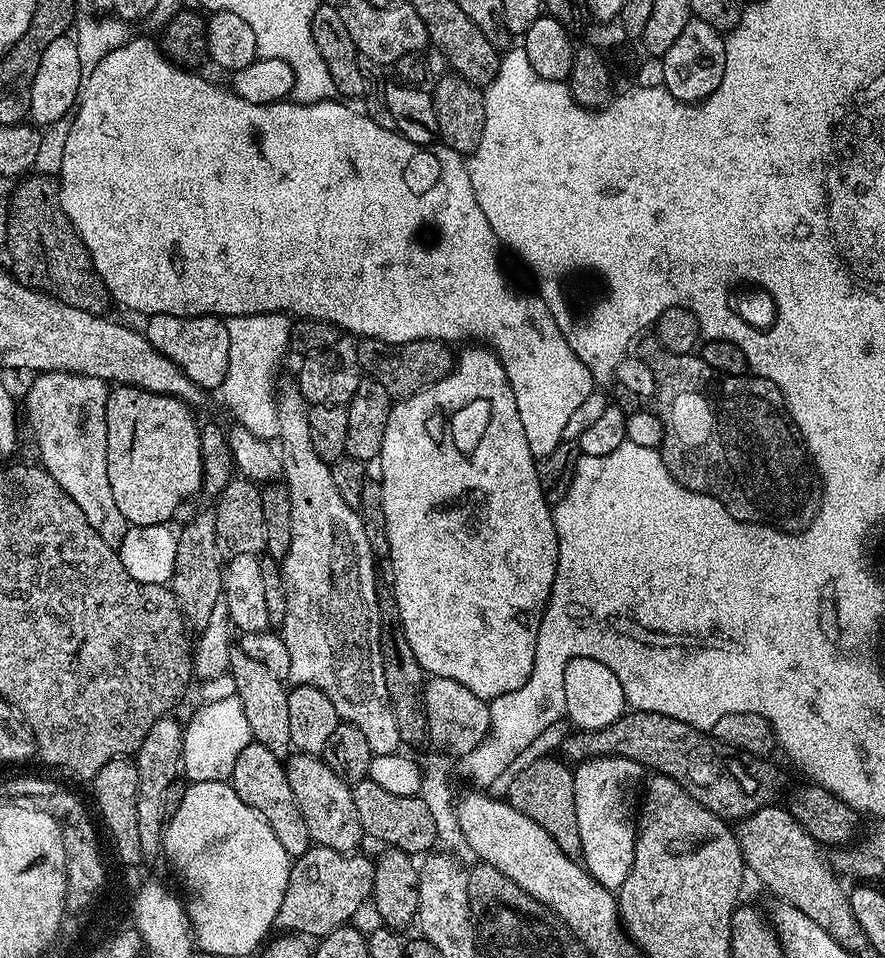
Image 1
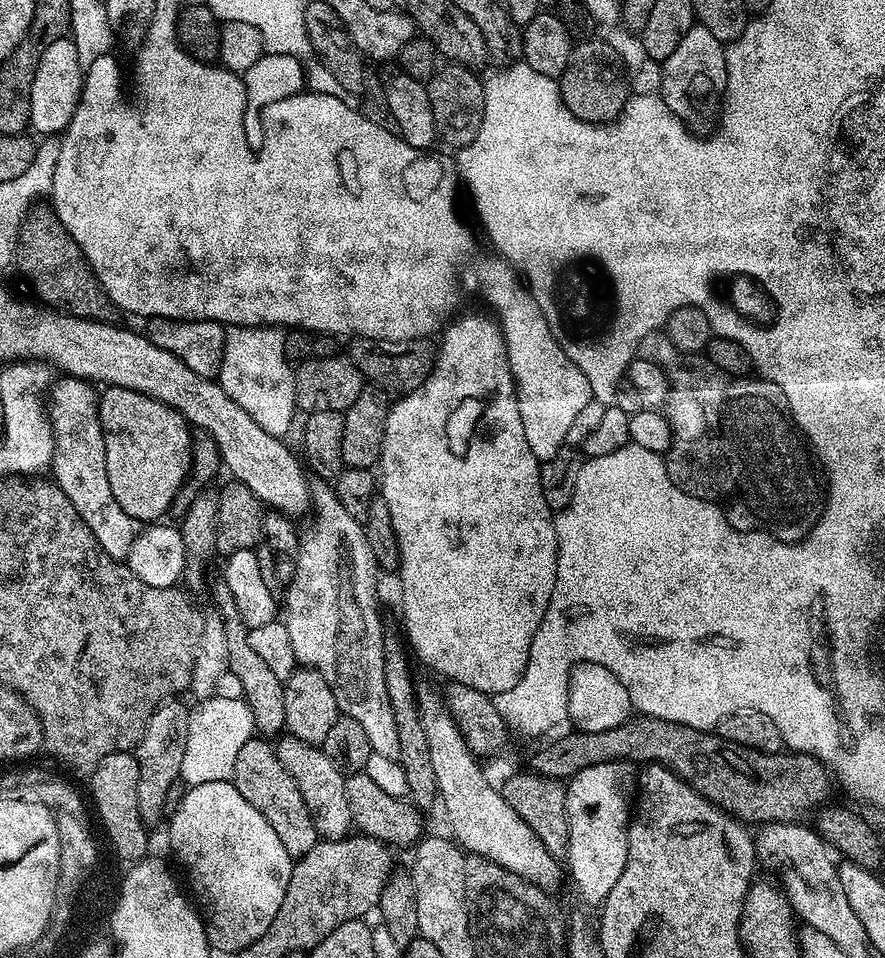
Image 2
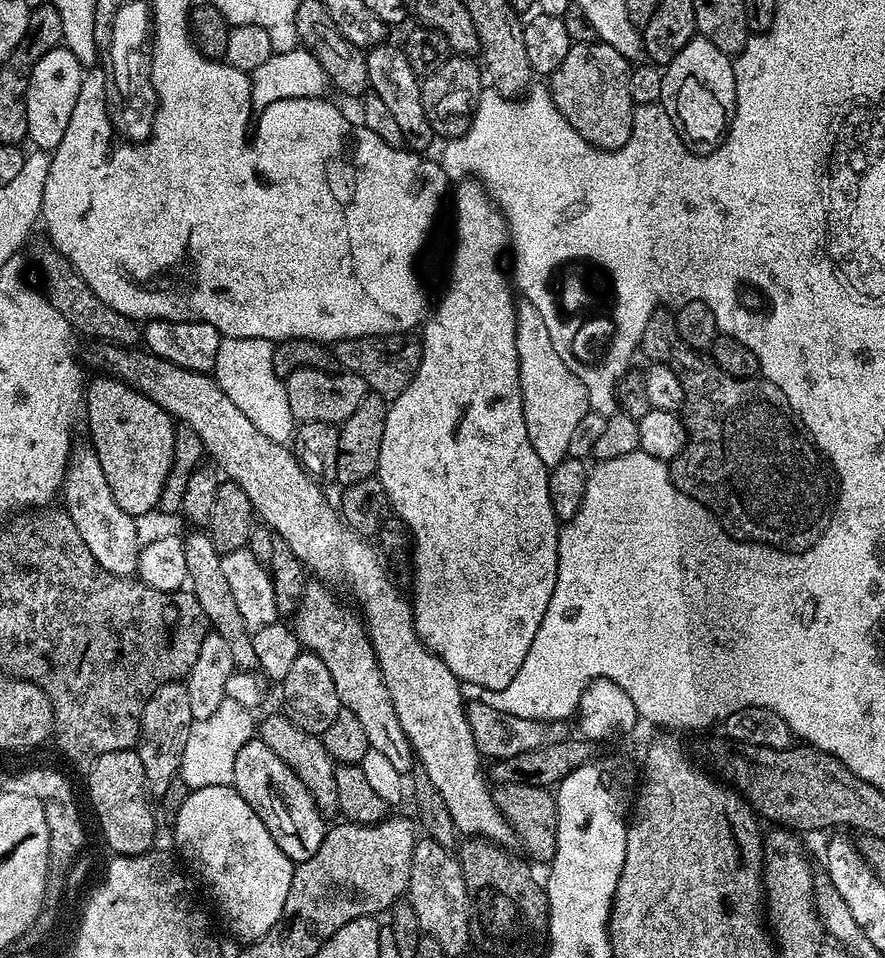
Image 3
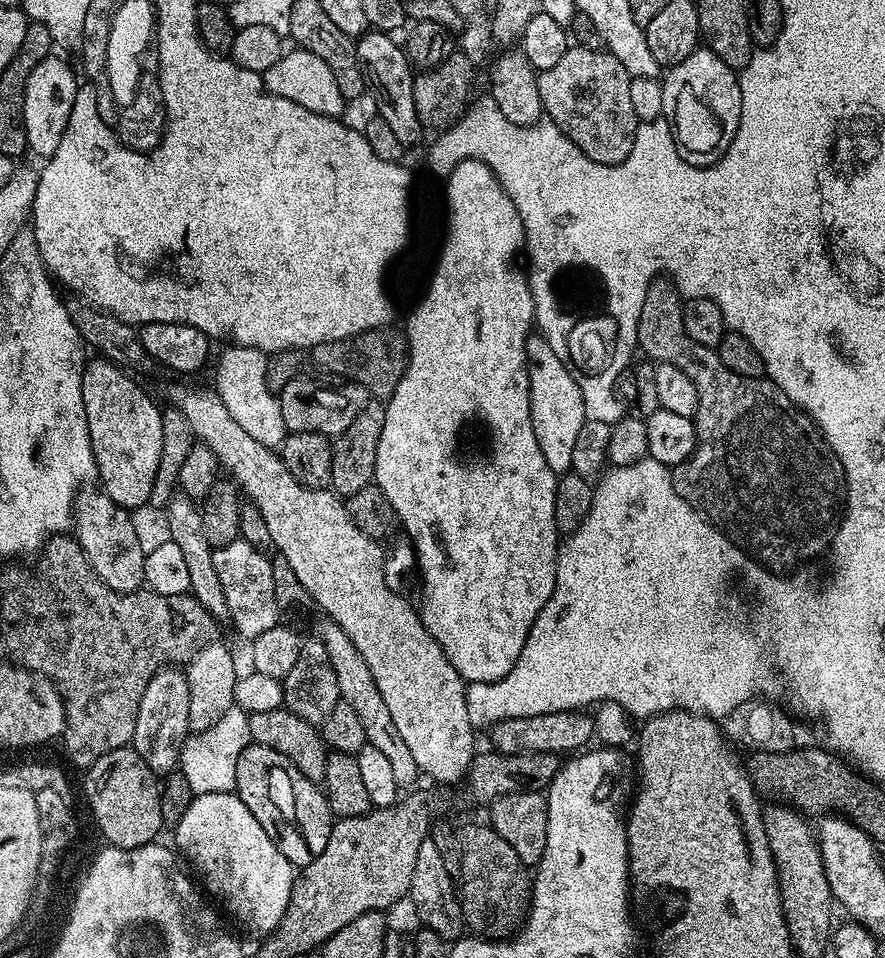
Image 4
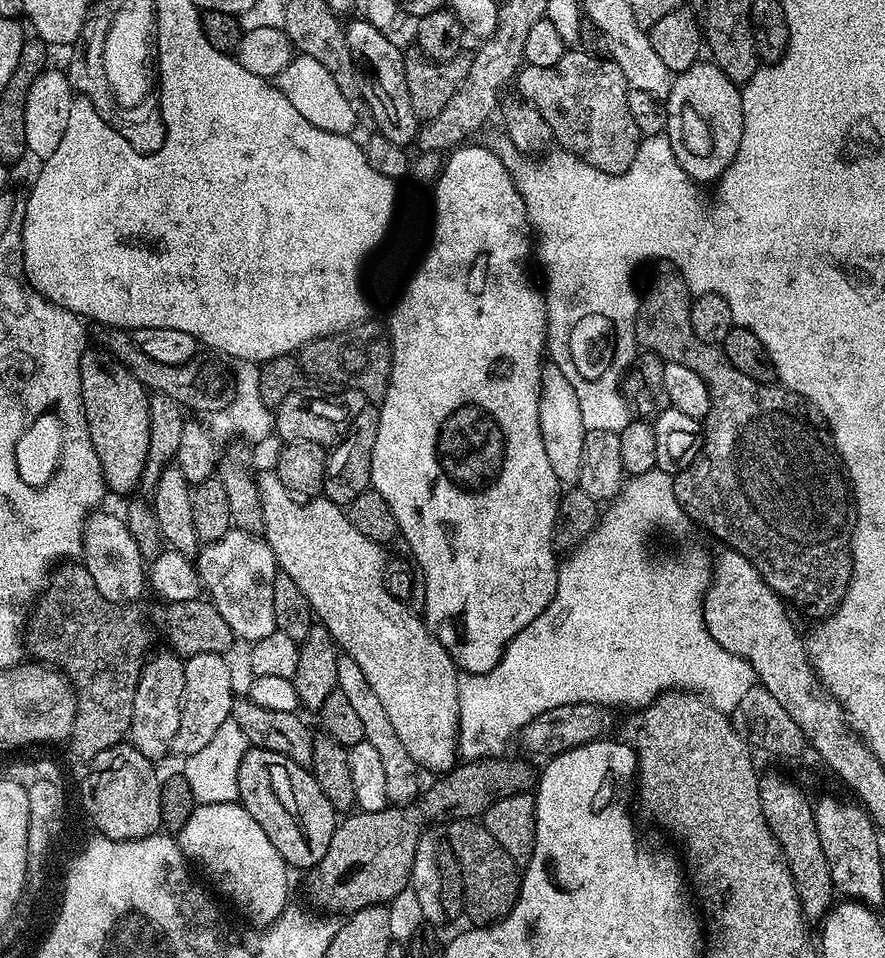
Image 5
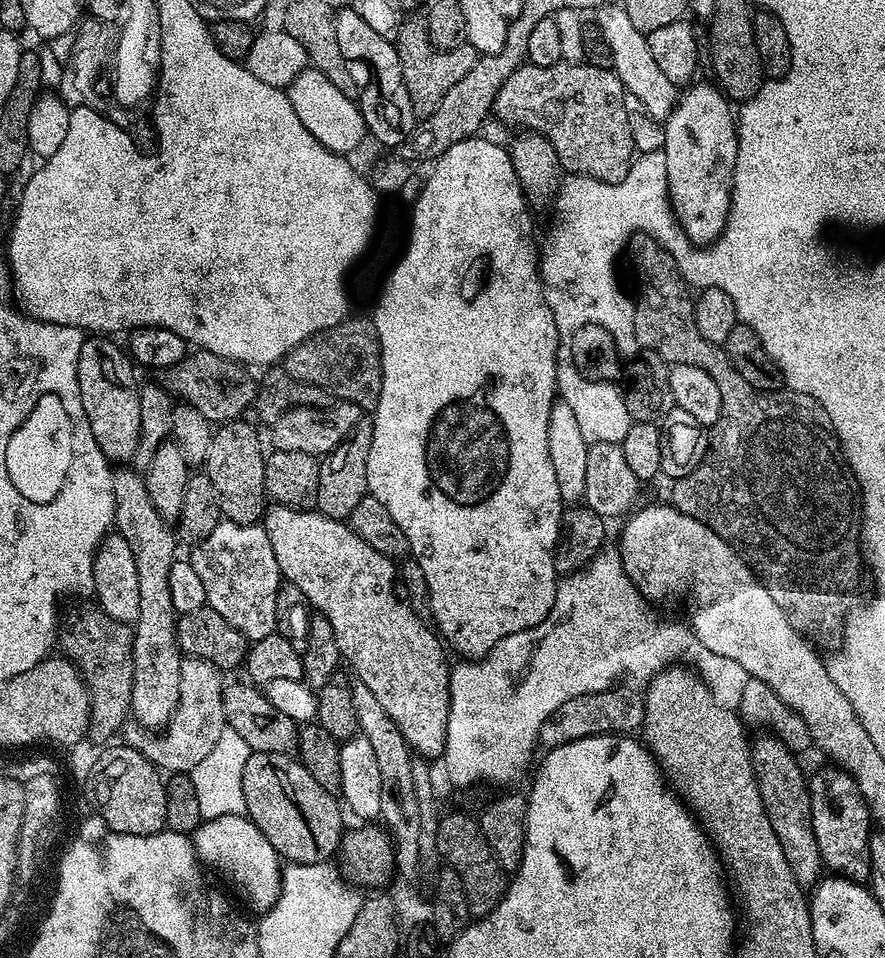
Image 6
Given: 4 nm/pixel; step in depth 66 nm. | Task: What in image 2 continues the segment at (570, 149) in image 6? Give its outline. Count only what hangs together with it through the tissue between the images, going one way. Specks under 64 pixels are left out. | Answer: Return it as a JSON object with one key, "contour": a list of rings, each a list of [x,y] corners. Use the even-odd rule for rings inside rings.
{"contour":[[[584,40],[573,43],[570,62],[558,77],[560,97],[564,105],[578,118],[591,124],[607,124],[619,116],[630,98],[630,84],[626,72],[620,69],[616,52],[604,40]]]}

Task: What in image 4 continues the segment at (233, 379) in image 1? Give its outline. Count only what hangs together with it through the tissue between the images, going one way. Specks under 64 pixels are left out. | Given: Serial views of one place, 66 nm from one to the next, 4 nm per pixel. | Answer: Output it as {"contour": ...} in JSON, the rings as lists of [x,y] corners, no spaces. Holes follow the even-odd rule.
{"contour":[[[241,344],[228,346],[220,356],[216,364],[216,384],[214,390],[222,398],[226,410],[230,410],[230,416],[250,438],[256,442],[262,442],[270,450],[279,449],[284,443],[284,437],[289,430],[282,422],[282,406],[280,397],[272,392],[266,382],[266,368],[268,356],[256,348],[247,348]]]}

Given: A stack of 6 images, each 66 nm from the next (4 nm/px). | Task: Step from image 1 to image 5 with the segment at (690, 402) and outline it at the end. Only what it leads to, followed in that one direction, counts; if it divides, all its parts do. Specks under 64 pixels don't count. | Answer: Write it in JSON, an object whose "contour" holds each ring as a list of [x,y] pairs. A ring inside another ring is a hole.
{"contour":[[[660,262],[655,267],[656,273],[653,274],[648,289],[645,292],[643,289],[638,300],[634,339],[643,351],[655,352],[665,362],[681,363],[687,369],[694,370],[694,373],[702,378],[702,382],[706,384],[709,390],[709,412],[702,420],[704,444],[700,448],[696,461],[686,470],[679,472],[673,482],[674,494],[678,498],[680,509],[683,510],[689,521],[692,519],[694,523],[701,524],[706,531],[713,532],[724,543],[724,546],[746,557],[758,570],[758,574],[762,574],[766,583],[785,601],[791,602],[793,600],[798,607],[813,612],[816,618],[823,618],[835,612],[840,600],[844,597],[849,581],[852,579],[852,556],[851,551],[848,549],[848,539],[854,501],[850,495],[847,477],[843,472],[836,449],[832,445],[831,435],[825,429],[821,428],[819,431],[814,428],[812,423],[817,423],[817,413],[812,405],[802,399],[797,392],[789,392],[787,388],[777,386],[775,383],[763,384],[762,382],[754,382],[754,378],[746,378],[746,374],[742,374],[739,370],[734,370],[734,366],[730,366],[723,347],[702,342],[702,338],[698,338],[698,334],[694,334],[694,326],[690,326],[692,300],[690,299],[688,287],[684,285],[683,278],[680,277],[673,264]]]}

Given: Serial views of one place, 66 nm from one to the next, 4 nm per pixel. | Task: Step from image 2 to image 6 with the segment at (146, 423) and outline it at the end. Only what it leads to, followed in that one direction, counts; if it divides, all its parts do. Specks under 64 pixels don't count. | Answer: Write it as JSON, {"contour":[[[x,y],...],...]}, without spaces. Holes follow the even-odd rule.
{"contour":[[[92,334],[85,339],[76,363],[78,390],[86,418],[90,422],[90,430],[94,434],[94,442],[98,442],[104,457],[110,462],[128,462],[136,453],[140,441],[140,390],[133,361],[127,351],[121,345],[119,348],[112,340],[115,339],[104,334]]]}

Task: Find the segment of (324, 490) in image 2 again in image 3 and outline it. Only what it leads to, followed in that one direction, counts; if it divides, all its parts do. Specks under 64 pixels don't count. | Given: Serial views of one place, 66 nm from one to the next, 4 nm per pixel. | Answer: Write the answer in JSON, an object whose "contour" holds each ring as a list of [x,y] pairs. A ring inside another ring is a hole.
{"contour":[[[305,583],[304,593],[294,608],[296,637],[307,651],[318,654],[318,658],[326,662],[330,678],[334,678],[334,690],[338,690],[341,705],[348,708],[350,714],[354,714],[354,718],[358,718],[366,730],[369,749],[378,754],[386,754],[394,770],[401,774],[411,773],[414,753],[398,722],[398,714],[394,714],[394,706],[384,685],[365,621],[351,607],[348,609],[338,597],[332,596],[332,592],[333,589],[323,583]]]}

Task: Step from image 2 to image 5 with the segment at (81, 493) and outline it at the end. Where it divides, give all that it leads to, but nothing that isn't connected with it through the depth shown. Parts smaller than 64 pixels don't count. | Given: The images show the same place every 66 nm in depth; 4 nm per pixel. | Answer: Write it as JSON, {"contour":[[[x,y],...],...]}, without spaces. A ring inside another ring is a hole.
{"contour":[[[96,510],[84,521],[82,563],[90,574],[98,594],[115,604],[132,604],[146,590],[146,560],[130,534],[128,524],[119,515],[111,516],[105,510]]]}

